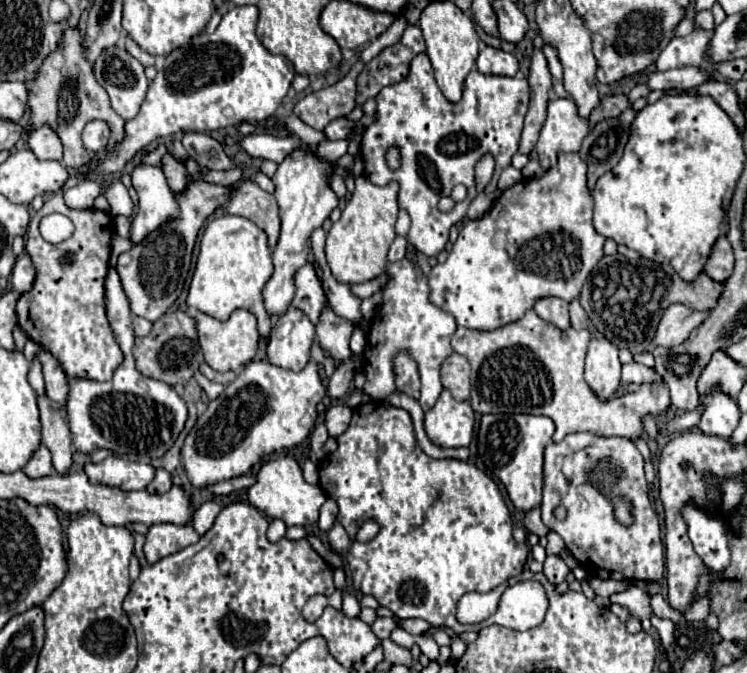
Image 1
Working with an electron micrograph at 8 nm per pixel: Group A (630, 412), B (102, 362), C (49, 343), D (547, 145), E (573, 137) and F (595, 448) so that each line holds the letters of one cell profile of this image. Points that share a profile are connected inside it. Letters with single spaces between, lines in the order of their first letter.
A
B C
D E
F

